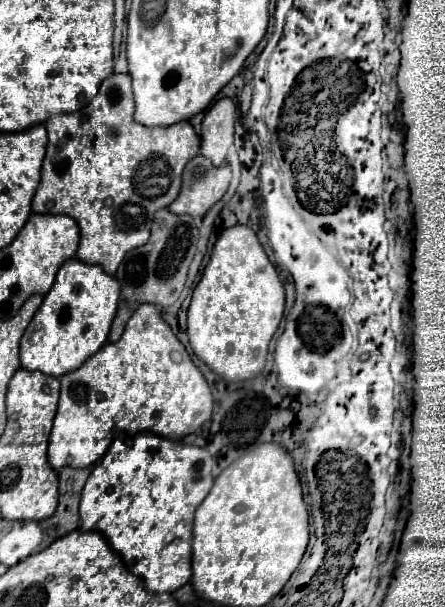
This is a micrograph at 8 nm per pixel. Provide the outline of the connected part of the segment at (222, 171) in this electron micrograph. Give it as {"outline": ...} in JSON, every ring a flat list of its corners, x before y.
{"outline":[[195,157,183,171,183,187,179,197,169,205,171,213,203,217,227,191,231,167,215,167,205,157]]}

